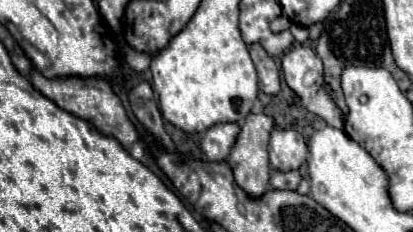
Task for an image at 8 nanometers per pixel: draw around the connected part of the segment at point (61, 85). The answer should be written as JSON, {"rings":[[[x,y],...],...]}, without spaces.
{"rings":[[[31,68],[29,72],[29,80],[31,84],[43,94],[47,96],[49,100],[53,100],[59,108],[91,122],[103,136],[113,136],[117,138],[125,148],[129,148],[135,140],[137,140],[137,130],[133,126],[133,122],[129,120],[127,116],[127,110],[123,106],[123,102],[119,100],[119,96],[111,90],[109,82],[103,80],[103,78],[89,78],[89,80],[83,80],[83,78],[65,78],[65,80],[49,80],[45,78],[39,70]]]}

